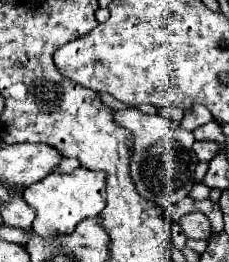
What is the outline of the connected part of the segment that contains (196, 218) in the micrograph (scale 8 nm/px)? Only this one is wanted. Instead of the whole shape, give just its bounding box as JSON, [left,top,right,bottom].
[178,212,212,240]

